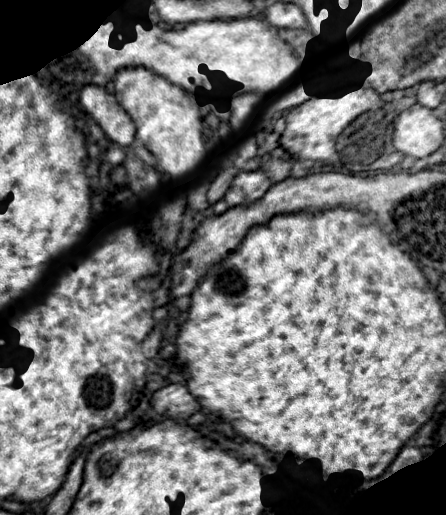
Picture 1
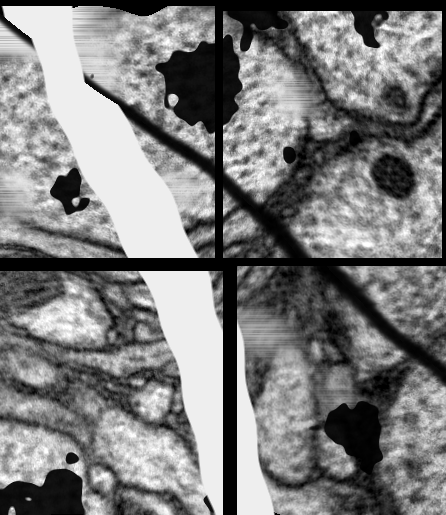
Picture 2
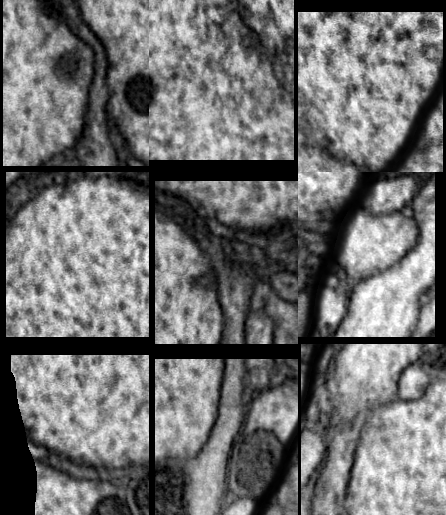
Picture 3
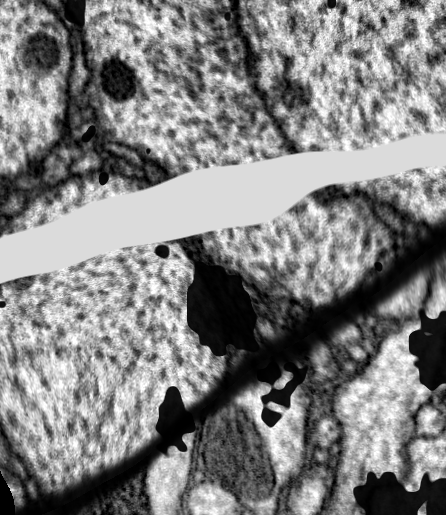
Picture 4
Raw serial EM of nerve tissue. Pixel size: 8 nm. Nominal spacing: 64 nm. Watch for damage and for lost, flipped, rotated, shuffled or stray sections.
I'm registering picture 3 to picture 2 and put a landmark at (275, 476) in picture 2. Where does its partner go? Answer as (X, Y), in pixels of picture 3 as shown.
(407, 246)

